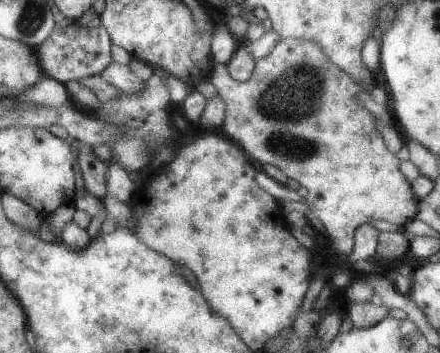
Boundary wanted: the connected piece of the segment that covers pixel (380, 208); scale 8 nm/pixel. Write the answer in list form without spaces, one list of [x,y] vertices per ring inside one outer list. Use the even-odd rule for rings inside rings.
[[[280,38],[266,57],[254,61],[252,74],[244,82],[232,80],[224,64],[218,64],[214,60],[210,63],[210,82],[225,104],[225,117],[219,131],[237,144],[253,161],[278,168],[286,178],[304,187],[308,191],[304,203],[325,226],[331,269],[323,269],[316,279],[309,281],[296,315],[308,312],[326,281],[329,281],[334,262],[351,255],[356,227],[369,224],[372,220],[384,220],[398,227],[406,226],[415,219],[419,201],[412,194],[409,182],[398,170],[401,161],[388,151],[380,131],[376,131],[375,117],[364,107],[360,107],[354,99],[358,93],[364,91],[364,87],[352,81],[348,73],[332,65],[314,41]]]

